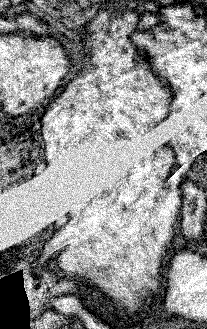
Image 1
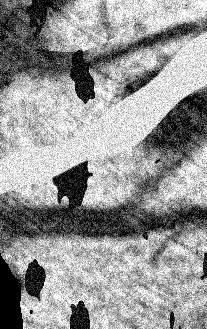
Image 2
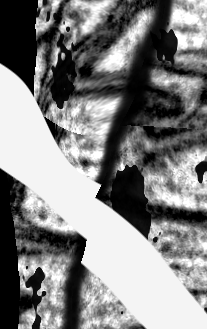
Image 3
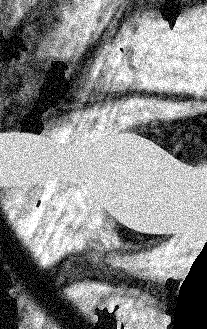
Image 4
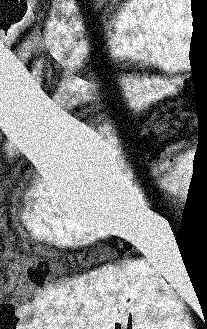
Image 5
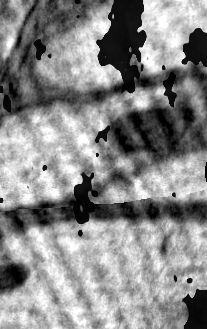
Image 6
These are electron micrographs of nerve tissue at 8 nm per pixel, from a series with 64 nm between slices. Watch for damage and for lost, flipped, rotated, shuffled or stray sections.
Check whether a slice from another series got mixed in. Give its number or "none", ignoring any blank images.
1

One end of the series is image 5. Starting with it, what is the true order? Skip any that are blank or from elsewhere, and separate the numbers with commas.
5, 4, 2, 6, 3

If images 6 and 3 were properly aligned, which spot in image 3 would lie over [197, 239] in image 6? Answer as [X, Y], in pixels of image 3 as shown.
[206, 242]

